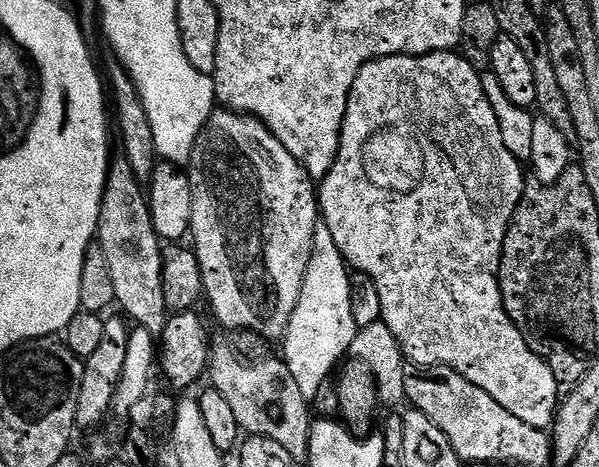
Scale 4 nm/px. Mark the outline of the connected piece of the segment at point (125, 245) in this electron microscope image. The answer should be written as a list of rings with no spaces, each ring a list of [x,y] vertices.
[[[122,155],[116,156],[107,169],[107,182],[99,212],[97,244],[101,251],[105,251],[105,260],[109,262],[115,305],[123,308],[122,312],[132,322],[135,320],[134,324],[138,328],[153,335],[162,333],[169,313],[165,291],[161,287],[163,245],[153,227],[144,182],[133,175],[133,167],[129,167],[126,157]]]

